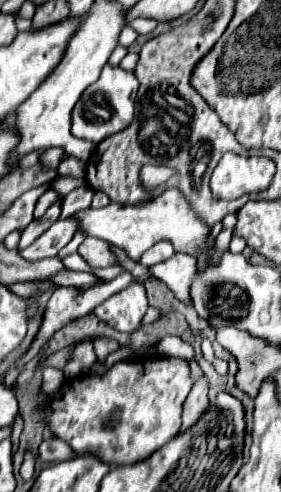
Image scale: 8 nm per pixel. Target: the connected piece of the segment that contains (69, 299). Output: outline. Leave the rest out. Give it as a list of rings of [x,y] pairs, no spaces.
[[[120,274],[120,276],[114,278],[112,282],[96,282],[96,284],[90,286],[90,288],[56,288],[54,294],[52,294],[52,298],[50,298],[50,302],[48,302],[48,306],[46,306],[46,314],[44,314],[44,320],[42,320],[42,326],[40,326],[40,332],[38,332],[36,340],[32,342],[30,350],[26,352],[26,356],[22,356],[22,358],[16,362],[16,366],[24,366],[26,362],[34,360],[34,358],[38,356],[38,352],[40,352],[40,346],[46,342],[46,338],[50,338],[50,336],[52,336],[56,330],[60,330],[64,324],[68,324],[68,322],[72,322],[72,320],[76,320],[76,318],[80,318],[80,316],[90,314],[92,308],[96,308],[98,304],[102,304],[108,296],[112,296],[112,294],[120,292],[122,288],[126,288],[130,282],[132,282],[132,276],[130,276],[130,274]]]

